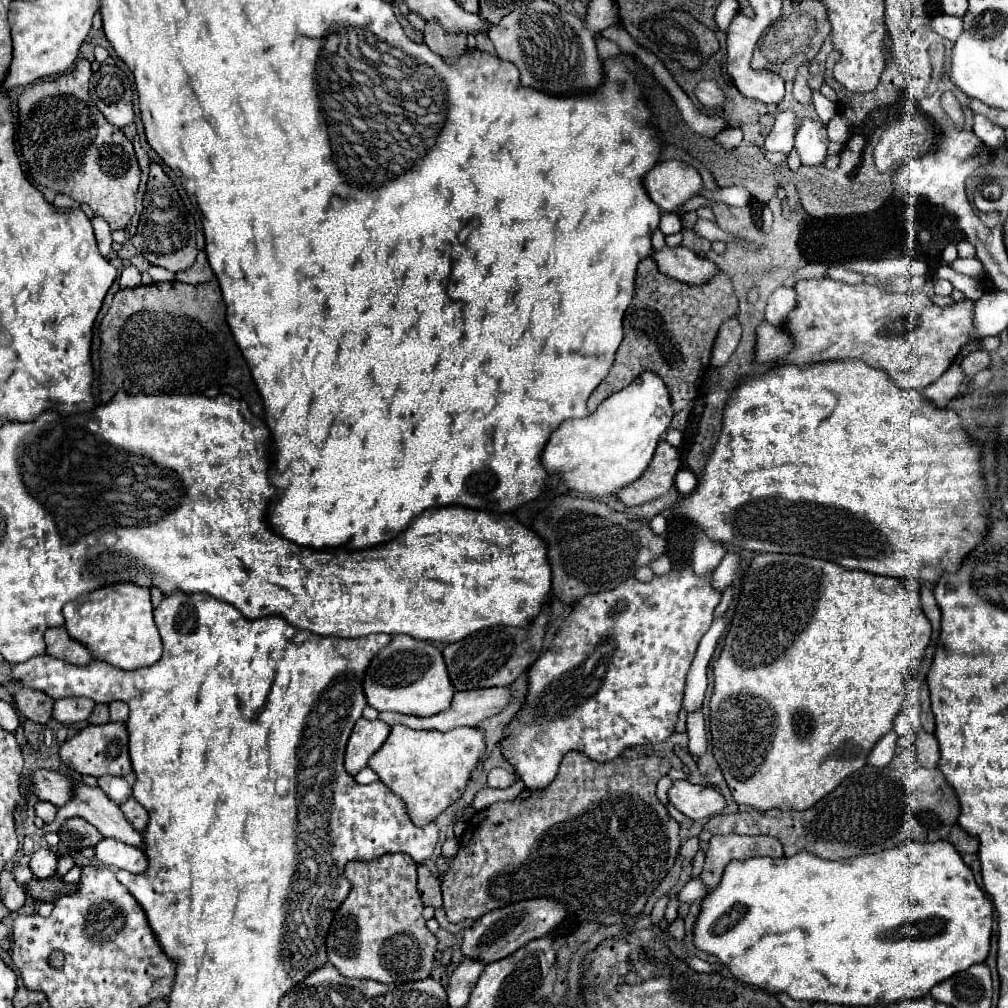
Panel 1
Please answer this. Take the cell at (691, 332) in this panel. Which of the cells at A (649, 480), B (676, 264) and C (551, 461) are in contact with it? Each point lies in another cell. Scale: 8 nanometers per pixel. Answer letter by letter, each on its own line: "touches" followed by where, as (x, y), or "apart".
A: apart
B: touches (677, 279)
C: touches (633, 381)

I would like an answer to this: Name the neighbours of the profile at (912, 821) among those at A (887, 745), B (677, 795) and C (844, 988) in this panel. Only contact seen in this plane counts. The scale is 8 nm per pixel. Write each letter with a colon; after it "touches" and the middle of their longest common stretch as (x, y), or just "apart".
A: touches (886, 764)
B: touches (713, 815)
C: touches (877, 852)

